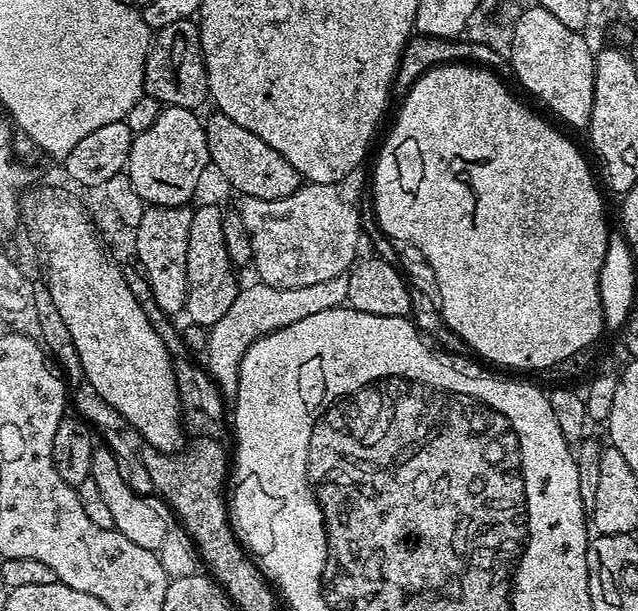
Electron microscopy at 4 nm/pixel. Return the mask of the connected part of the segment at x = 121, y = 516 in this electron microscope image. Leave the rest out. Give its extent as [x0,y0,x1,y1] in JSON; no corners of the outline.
[91,446,173,550]

